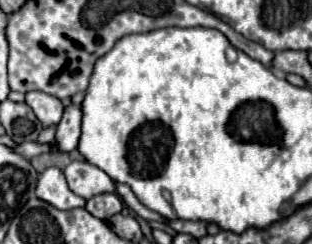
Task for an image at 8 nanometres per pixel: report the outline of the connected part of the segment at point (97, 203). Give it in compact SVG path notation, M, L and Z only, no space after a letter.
M103 193L103 195L97 195L93 199L87 201L87 207L85 207L91 215L107 221L111 219L113 215L121 213L123 209L123 199L117 195L117 193Z

